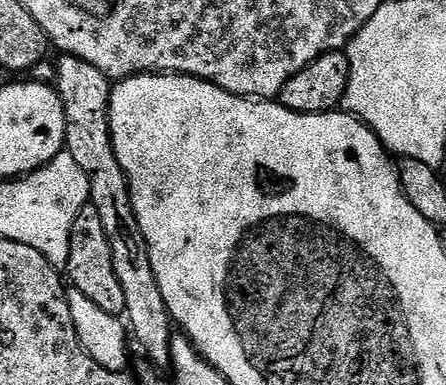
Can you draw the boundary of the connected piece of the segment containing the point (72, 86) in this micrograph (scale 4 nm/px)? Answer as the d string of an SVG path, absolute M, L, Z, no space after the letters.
M59 54L58 58L58 83L56 90L62 99L64 113L66 114L66 146L65 150L76 157L76 165L84 169L90 182L89 206L100 213L100 222L104 224L104 233L108 233L108 245L112 245L112 265L116 268L116 281L120 281L120 289L124 289L124 305L126 306L125 322L128 324L129 334L133 342L142 346L142 351L147 360L159 369L166 369L170 364L170 341L172 338L172 320L168 305L164 305L164 293L160 293L160 285L156 281L156 273L152 273L150 260L150 246L144 241L144 233L140 229L140 221L136 221L136 213L130 196L130 182L126 180L124 169L116 157L116 149L110 132L110 93L112 80L96 65L88 65L80 57Z

